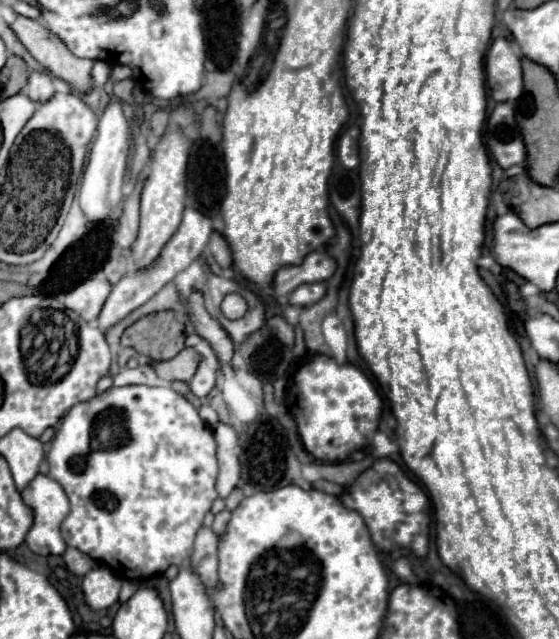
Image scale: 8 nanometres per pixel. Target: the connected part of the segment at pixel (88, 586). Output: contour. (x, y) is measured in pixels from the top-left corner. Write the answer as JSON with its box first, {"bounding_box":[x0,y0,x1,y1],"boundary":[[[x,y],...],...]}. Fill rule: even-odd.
{"bounding_box":[82,565,120,609],"boundary":[[[100,565],[90,569],[82,579],[84,599],[92,609],[106,609],[118,601],[120,585],[120,577],[116,577],[108,567]]]}

